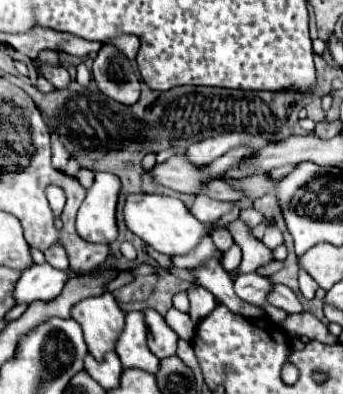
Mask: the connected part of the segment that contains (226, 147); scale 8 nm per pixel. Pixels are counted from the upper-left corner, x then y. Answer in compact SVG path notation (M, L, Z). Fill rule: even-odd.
M221 133L219 137L203 139L195 145L191 145L187 149L185 157L187 157L187 161L191 161L195 165L205 165L205 163L211 163L217 157L225 155L227 151L231 151L235 147L241 147L241 145L257 151L257 149L263 149L271 143L275 143L275 141L267 141L265 137L251 135L251 133Z

